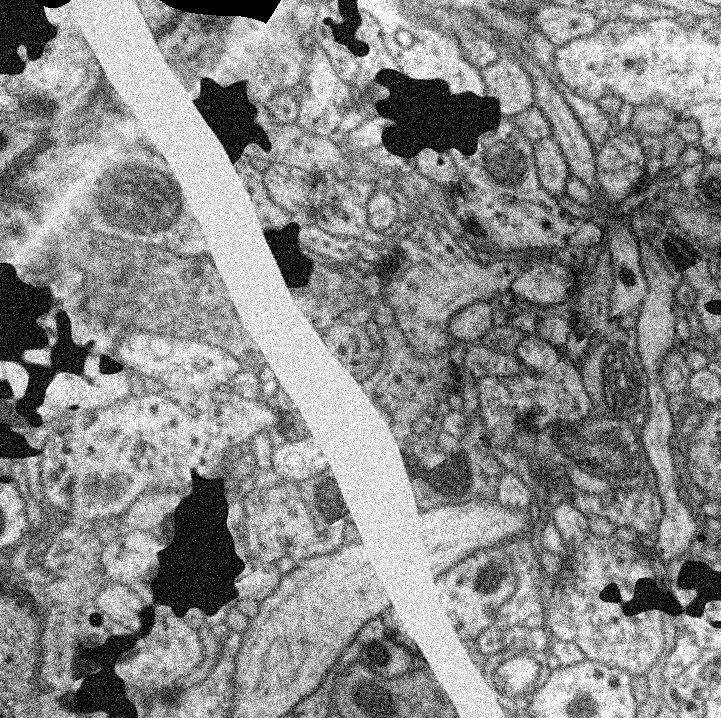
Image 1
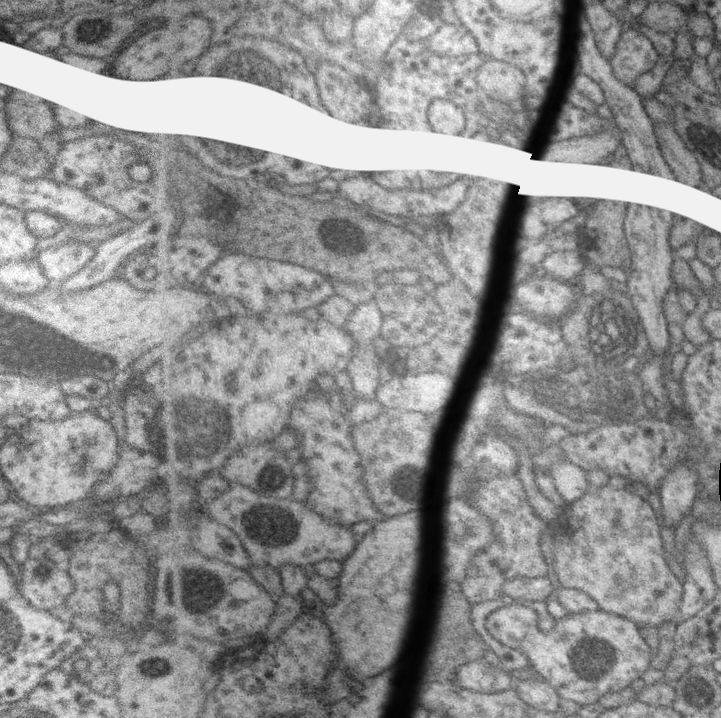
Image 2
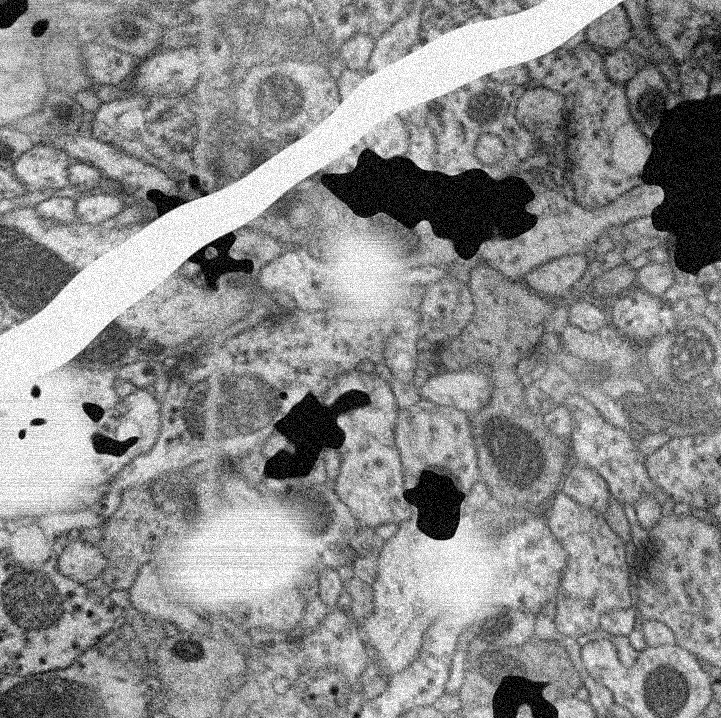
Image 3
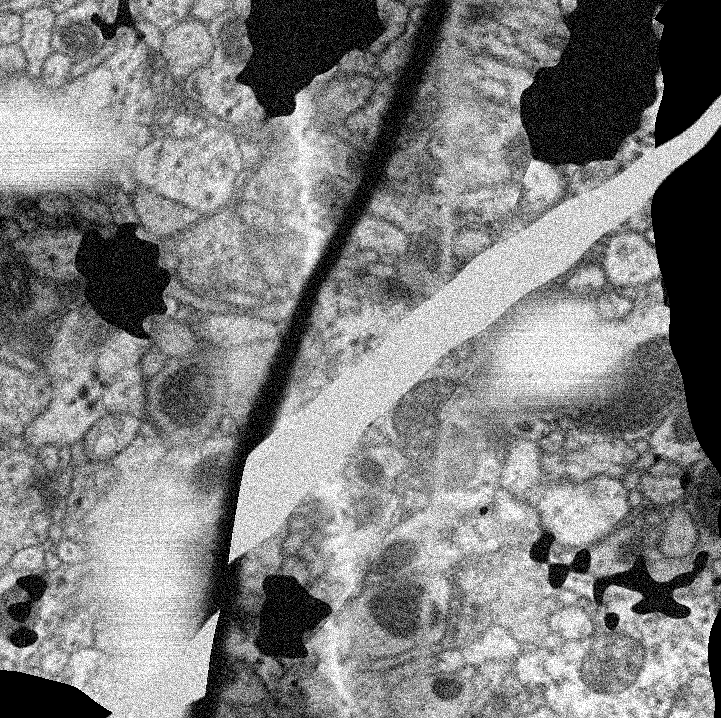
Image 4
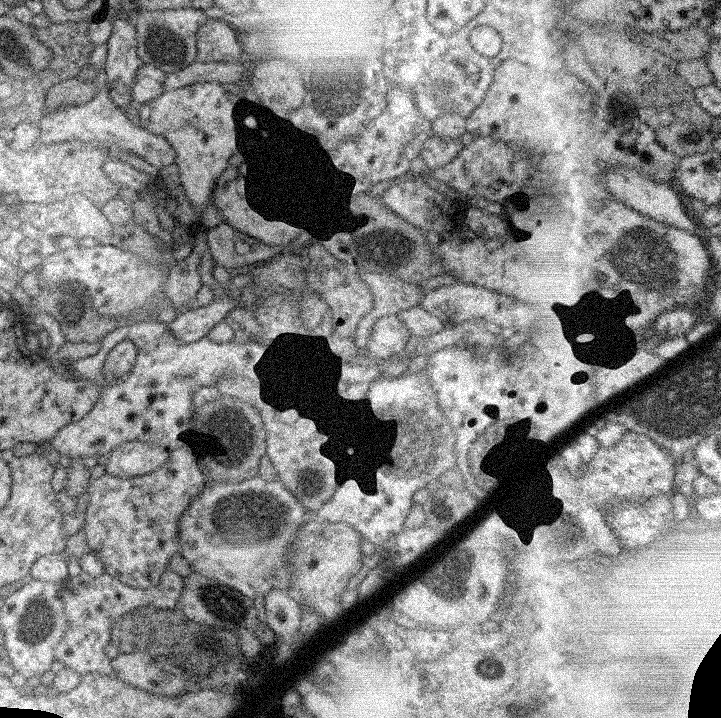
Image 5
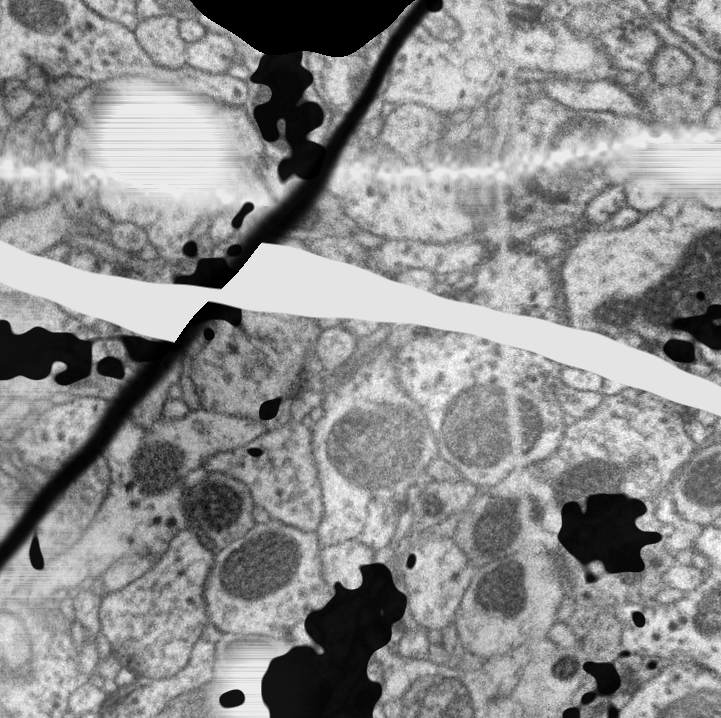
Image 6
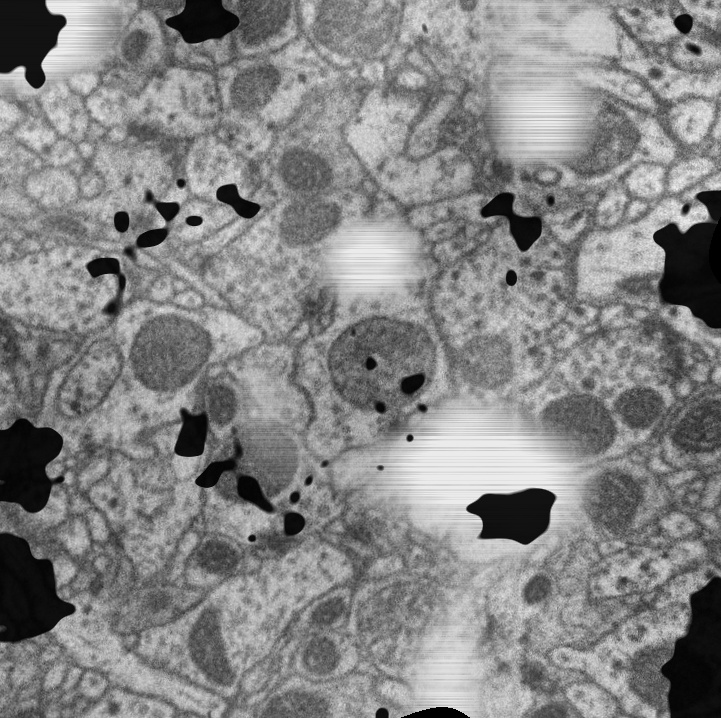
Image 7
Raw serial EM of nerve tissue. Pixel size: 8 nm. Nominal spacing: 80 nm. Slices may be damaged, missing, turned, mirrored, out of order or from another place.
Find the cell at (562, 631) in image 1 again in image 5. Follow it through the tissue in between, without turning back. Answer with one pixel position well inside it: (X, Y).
(0, 547)

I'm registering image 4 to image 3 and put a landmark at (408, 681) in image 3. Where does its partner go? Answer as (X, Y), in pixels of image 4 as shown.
(243, 635)

